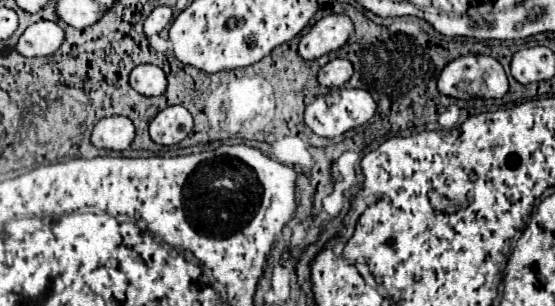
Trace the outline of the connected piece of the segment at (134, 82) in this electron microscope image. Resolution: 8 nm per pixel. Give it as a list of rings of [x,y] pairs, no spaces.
[[[140,64],[130,72],[130,86],[142,96],[160,96],[164,94],[168,80],[162,68],[154,64]]]

